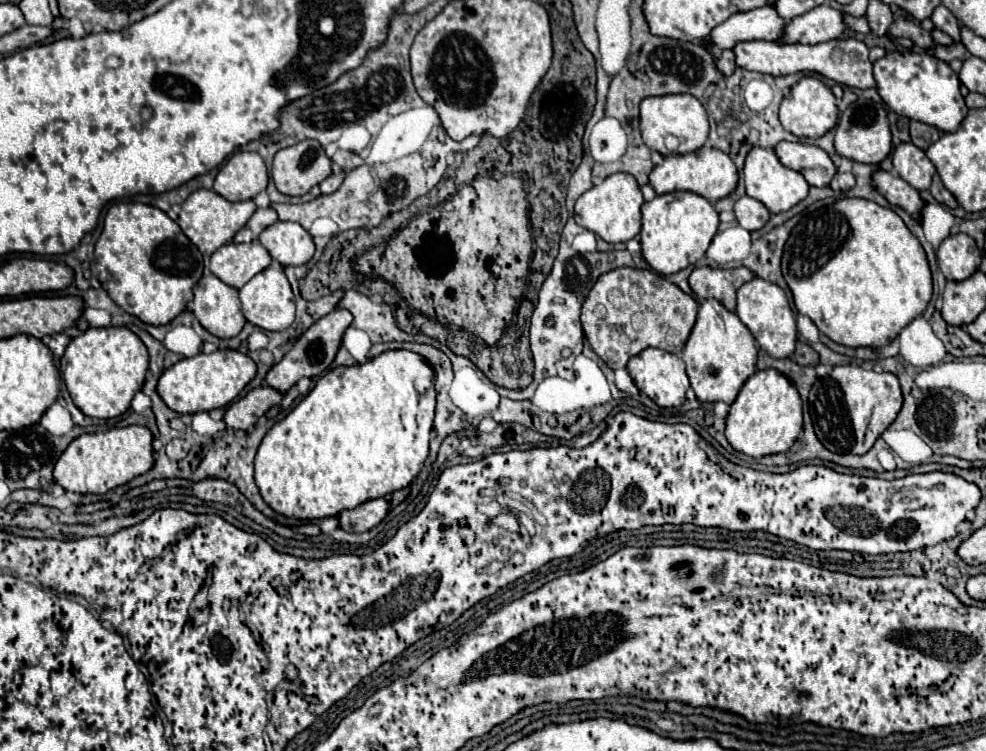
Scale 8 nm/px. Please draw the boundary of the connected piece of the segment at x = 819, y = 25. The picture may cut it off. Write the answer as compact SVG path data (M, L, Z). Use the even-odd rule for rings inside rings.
M820 5L800 17L790 19L784 25L784 37L780 37L778 43L796 41L802 45L816 45L840 37L844 29L846 25L842 21L842 13L834 7Z

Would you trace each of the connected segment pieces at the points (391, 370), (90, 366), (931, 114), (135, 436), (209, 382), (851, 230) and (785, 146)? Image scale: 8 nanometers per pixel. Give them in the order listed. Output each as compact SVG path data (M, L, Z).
M384 351L362 365L328 371L288 417L264 435L254 461L260 495L284 517L314 521L408 487L428 457L434 403L434 369L412 351Z
M100 327L88 329L74 337L60 359L68 393L74 405L88 417L112 419L122 415L132 397L142 389L148 371L146 345L128 327Z
M894 51L874 61L874 77L884 103L898 115L922 121L944 133L954 133L966 117L968 107L960 95L960 79L948 63L924 51Z
M128 425L122 429L110 429L106 433L86 433L76 437L68 449L60 455L54 467L54 481L60 483L66 491L74 493L96 493L104 495L110 489L132 481L138 475L144 475L154 465L152 433L140 425Z
M218 349L216 353L198 353L190 359L180 359L166 369L158 381L158 395L176 413L200 413L230 405L240 391L254 379L256 363L234 349Z
M846 197L832 205L820 207L808 215L804 215L802 221L792 229L790 239L786 241L784 257L782 257L782 273L794 295L794 305L796 305L798 313L808 315L816 323L820 333L824 333L832 341L836 341L840 345L848 345L848 347L884 347L884 345L888 345L892 339L898 337L898 333L900 333L900 329L904 329L904 325L908 325L912 319L916 319L918 315L922 315L926 311L926 307L932 299L932 273L930 273L928 259L926 259L926 253L924 253L920 241L910 233L910 229L904 225L904 221L892 209L880 207L874 201L858 199L858 197Z
M780 141L774 147L774 153L782 165L802 173L814 187L826 187L836 173L836 167L828 153L816 145Z

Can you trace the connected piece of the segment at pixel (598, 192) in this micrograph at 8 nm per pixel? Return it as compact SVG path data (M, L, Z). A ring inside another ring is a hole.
M614 173L600 185L588 189L574 207L574 219L580 227L596 233L608 243L626 243L640 233L640 207L644 197L636 179L630 173Z

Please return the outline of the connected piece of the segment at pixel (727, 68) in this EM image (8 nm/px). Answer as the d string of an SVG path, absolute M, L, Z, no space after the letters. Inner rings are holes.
M730 49L722 51L722 57L716 61L718 69L724 73L724 75L730 75L734 69L736 69L736 63L734 63L734 53Z

